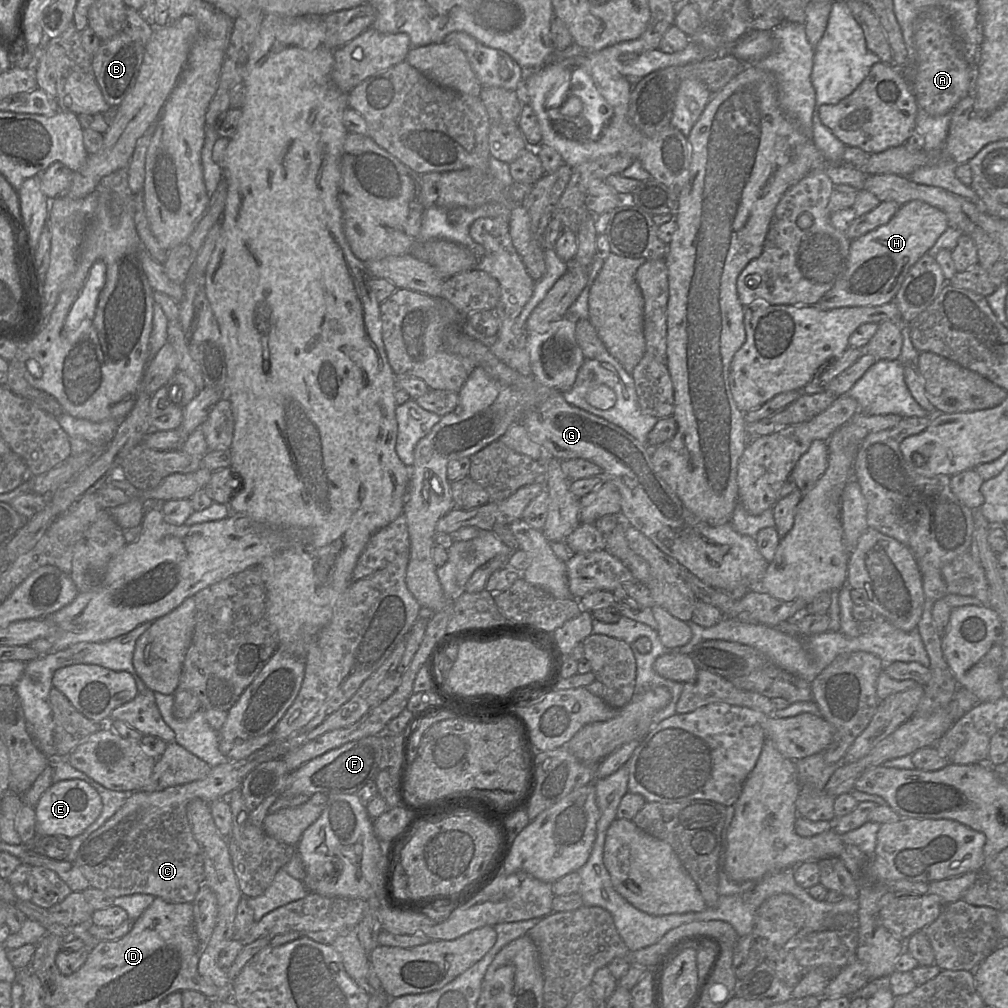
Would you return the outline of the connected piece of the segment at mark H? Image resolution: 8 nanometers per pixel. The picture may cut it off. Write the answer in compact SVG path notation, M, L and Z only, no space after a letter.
M920 200L903 204L886 224L851 241L843 275L816 306L821 310L831 310L892 302L909 269L927 254L949 226L946 214L936 207Z

